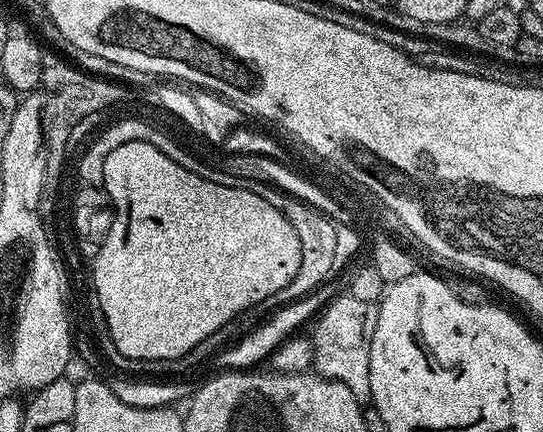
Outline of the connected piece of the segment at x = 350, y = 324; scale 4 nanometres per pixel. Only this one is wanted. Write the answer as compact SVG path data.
M351 293L340 295L324 312L319 312L320 320L316 323L316 332L310 335L314 344L312 367L315 374L323 379L332 379L341 383L360 404L371 400L370 393L370 341L374 337L374 325L378 325L377 304L362 301Z

